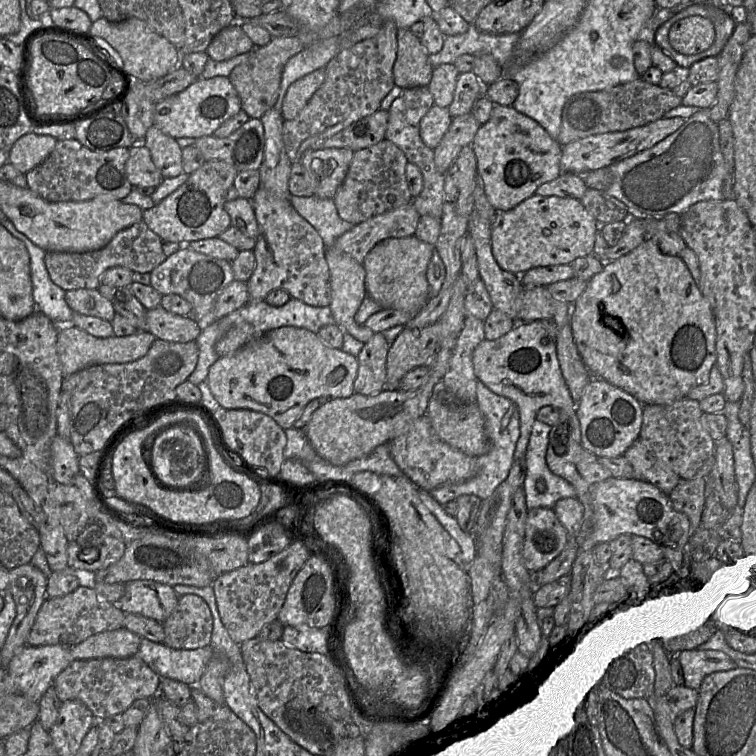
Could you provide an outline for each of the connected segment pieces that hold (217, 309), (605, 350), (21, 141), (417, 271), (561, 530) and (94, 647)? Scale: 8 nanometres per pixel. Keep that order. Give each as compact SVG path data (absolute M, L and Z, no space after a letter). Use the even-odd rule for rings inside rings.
M232 281L216 298L212 310L196 320L200 328L208 326L214 321L232 313L249 302L247 283L242 281Z
M645 239L630 253L606 264L600 273L587 282L585 290L571 305L571 308L570 327L573 339L588 371L594 378L603 379L631 394L642 405L671 404L678 399L685 398L693 388L708 381L710 369L716 364L716 328L709 301L701 293L683 260L679 256L661 253L655 239Z
M33 132L20 137L10 148L8 162L22 174L41 164L53 151L57 139Z
M414 235L380 241L368 252L362 264L367 295L382 309L402 310L417 315L431 299L426 271L434 251L435 245L423 242Z
M533 508L528 511L523 545L527 570L537 573L545 569L569 542L566 529L554 509Z
M123 627L92 635L69 648L75 660L104 657L129 658L136 655L141 640L141 636Z

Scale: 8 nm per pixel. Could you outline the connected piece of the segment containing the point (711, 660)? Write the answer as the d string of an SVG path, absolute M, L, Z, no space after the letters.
M702 645L694 649L681 650L678 653L678 660L682 667L685 685L697 691L707 675L738 667L726 653L702 649Z

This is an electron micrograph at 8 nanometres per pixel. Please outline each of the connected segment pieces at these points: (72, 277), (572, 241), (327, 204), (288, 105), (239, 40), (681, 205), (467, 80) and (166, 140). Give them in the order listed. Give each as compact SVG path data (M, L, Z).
M141 221L119 231L100 250L85 253L46 252L45 266L53 283L65 291L83 288L98 289L100 277L111 267L121 266L134 273L150 273L167 259L162 245L163 240L150 230L144 221Z
M534 194L511 210L499 212L491 225L493 256L504 271L523 275L542 266L567 265L592 254L600 224L578 199Z
M291 195L289 202L321 236L325 248L332 247L338 237L355 226L340 218L334 199Z
M320 68L294 81L287 89L282 103L282 117L294 119L305 107L312 95L321 87L325 79L325 69Z
M237 22L219 31L211 40L205 52L208 55L208 57L212 60L225 61L237 55L249 52L252 50L253 47L262 47L262 46L255 46L254 43L251 41L251 39L241 29L240 22Z
M680 105L667 111L664 118L682 117L684 124L653 147L638 152L608 166L612 180L604 191L621 201L628 209L629 216L644 219L663 219L669 213L681 215L691 205L707 200L724 200L726 185L730 192L730 176L719 144L718 123L713 122L708 109Z
M471 71L460 73L449 106L452 117L472 112L475 102L481 97L482 81Z
M152 125L141 143L149 149L152 160L164 179L176 177L184 172L182 149L175 138Z

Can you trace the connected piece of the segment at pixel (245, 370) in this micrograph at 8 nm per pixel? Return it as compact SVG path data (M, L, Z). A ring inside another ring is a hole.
M283 326L260 335L228 356L219 357L209 368L206 383L221 407L264 413L286 430L294 426L311 400L319 397L348 398L354 394L357 370L357 357L330 347L318 337L317 333L304 328Z

